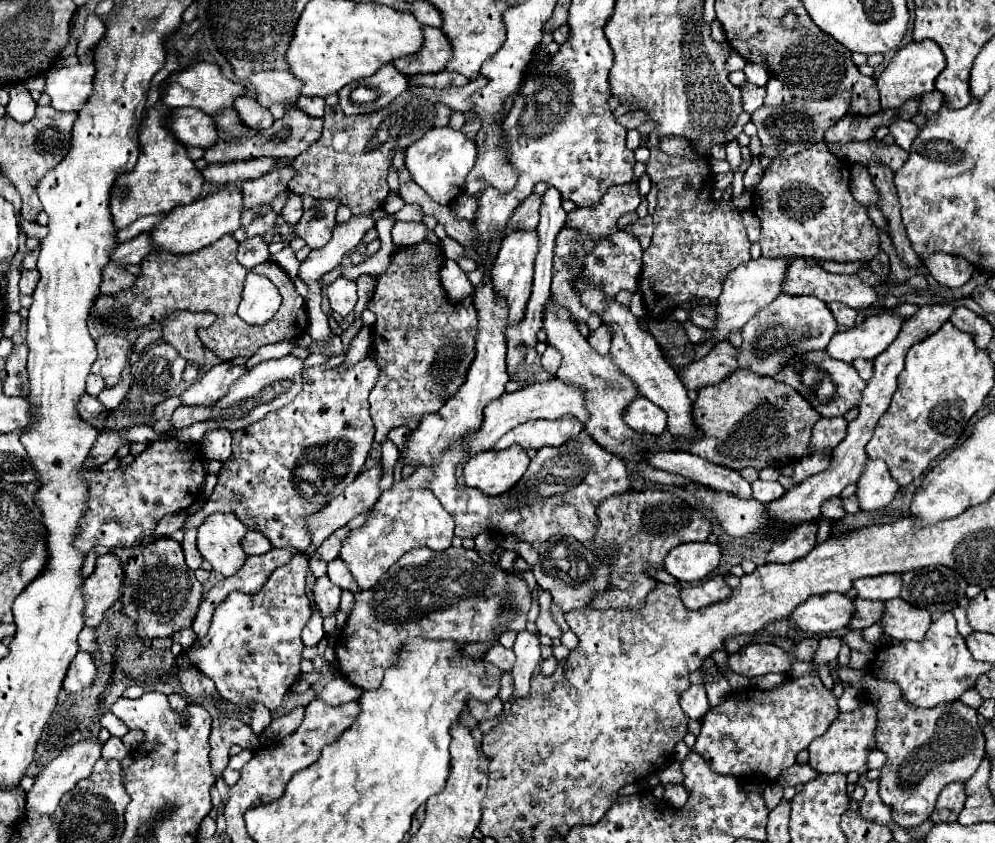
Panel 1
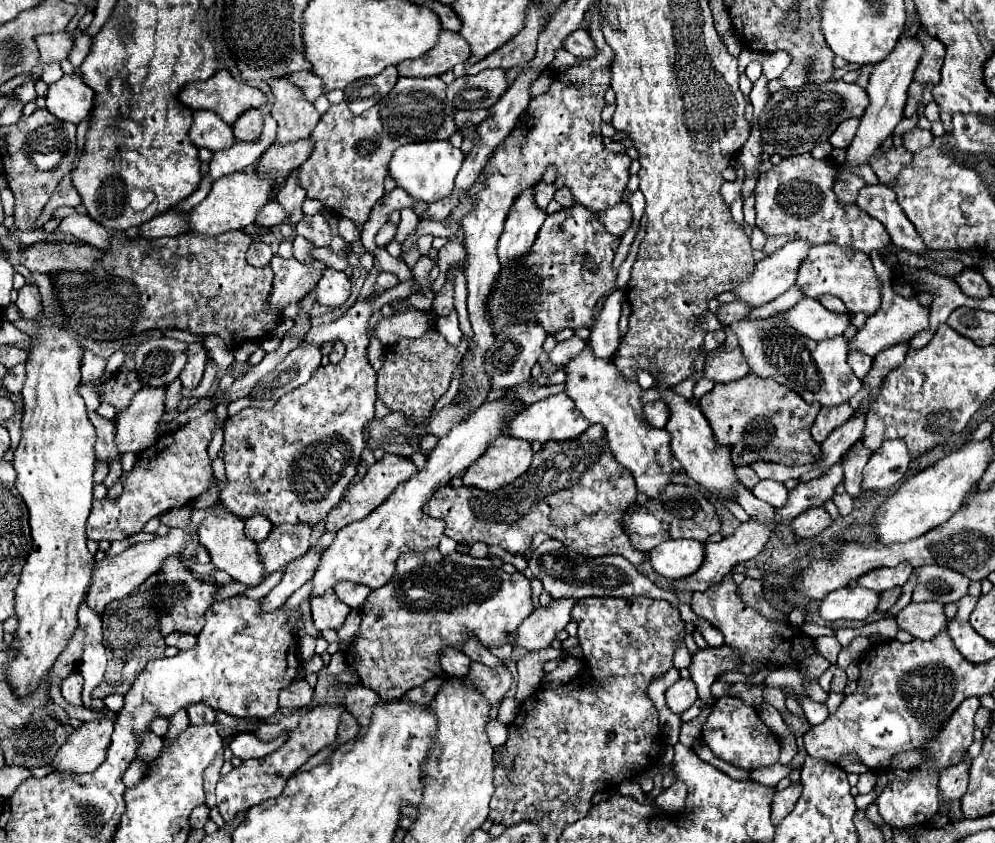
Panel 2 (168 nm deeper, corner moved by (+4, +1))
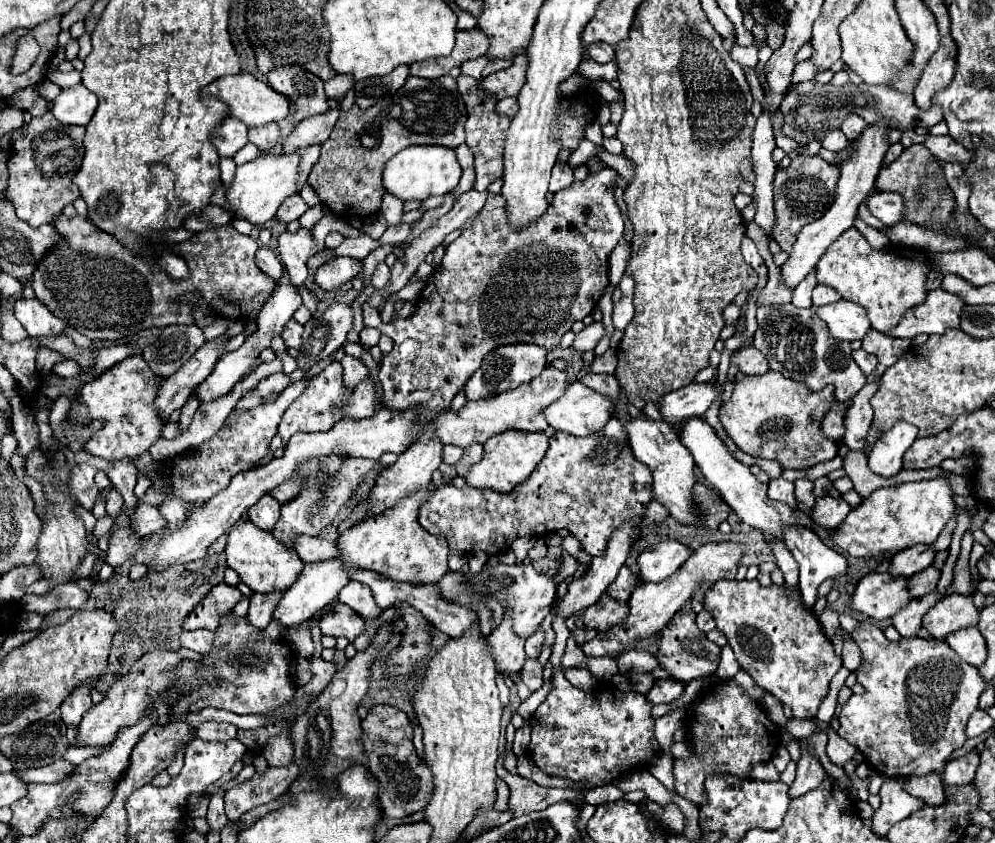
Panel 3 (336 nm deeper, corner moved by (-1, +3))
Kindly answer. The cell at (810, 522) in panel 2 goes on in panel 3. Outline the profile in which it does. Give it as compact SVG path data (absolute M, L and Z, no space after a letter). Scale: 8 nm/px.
M827 495L815 501L815 507L811 511L811 521L823 529L837 529L849 511L851 507L843 499L833 499Z

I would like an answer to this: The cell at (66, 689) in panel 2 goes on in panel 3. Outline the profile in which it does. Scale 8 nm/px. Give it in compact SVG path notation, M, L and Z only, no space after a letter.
M77 685L77 689L73 689L73 693L63 701L61 717L67 725L79 725L91 705L93 701L89 697L89 685Z

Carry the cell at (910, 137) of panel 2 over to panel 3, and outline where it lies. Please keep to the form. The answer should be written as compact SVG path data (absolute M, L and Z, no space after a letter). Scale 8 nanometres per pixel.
M927 135L927 139L923 141L923 145L941 161L959 161L961 165L965 165L965 161L971 159L971 151L965 149L963 145L959 145L957 141L953 141L949 135L947 137L937 137L937 135Z

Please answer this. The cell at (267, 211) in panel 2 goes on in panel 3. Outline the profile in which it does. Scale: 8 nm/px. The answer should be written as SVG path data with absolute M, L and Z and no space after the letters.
M293 195L293 197L287 197L287 199L281 203L275 219L277 219L277 221L283 221L283 223L289 223L289 221L293 221L293 219L299 219L307 209L309 209L309 207L303 203L303 199L301 199L299 195Z

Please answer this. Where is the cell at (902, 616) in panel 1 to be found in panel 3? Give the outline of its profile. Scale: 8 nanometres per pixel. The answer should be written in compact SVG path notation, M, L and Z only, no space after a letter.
M947 595L935 607L923 615L923 627L935 637L945 639L949 633L959 631L969 625L977 625L979 609L973 605L971 597Z

